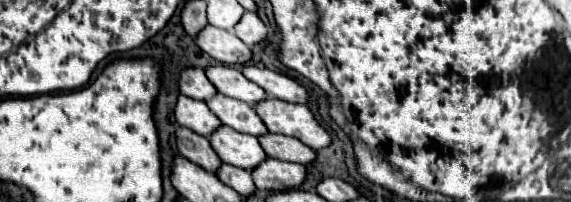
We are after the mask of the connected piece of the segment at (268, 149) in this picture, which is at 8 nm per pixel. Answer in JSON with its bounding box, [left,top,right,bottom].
[258,134,316,164]

